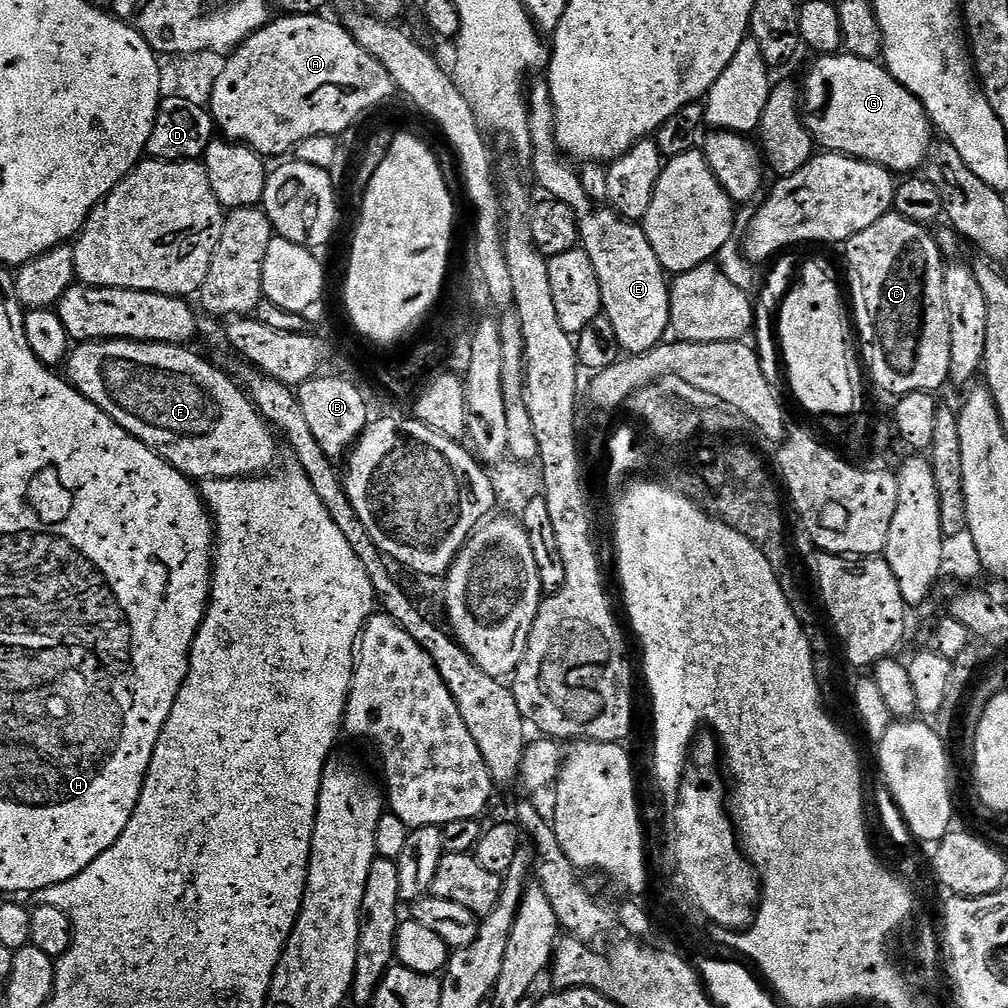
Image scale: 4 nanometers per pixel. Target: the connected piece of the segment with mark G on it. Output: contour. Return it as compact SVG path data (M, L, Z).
M824 54L812 64L808 77L802 83L802 115L813 141L821 149L841 156L853 156L856 160L869 160L881 164L893 174L912 174L925 163L933 147L934 129L924 111L922 102L906 90L884 67L874 60L863 60L847 54Z

